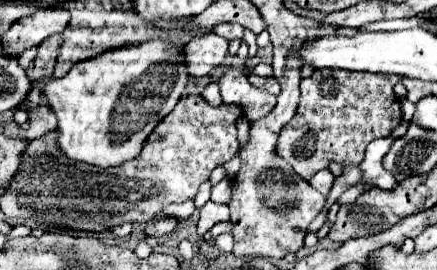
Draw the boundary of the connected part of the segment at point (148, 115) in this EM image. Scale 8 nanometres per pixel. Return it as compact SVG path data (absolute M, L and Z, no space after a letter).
M156 39L76 63L62 79L46 81L42 91L58 119L60 153L72 161L106 169L140 155L154 127L180 101L186 83L188 73L180 47Z

